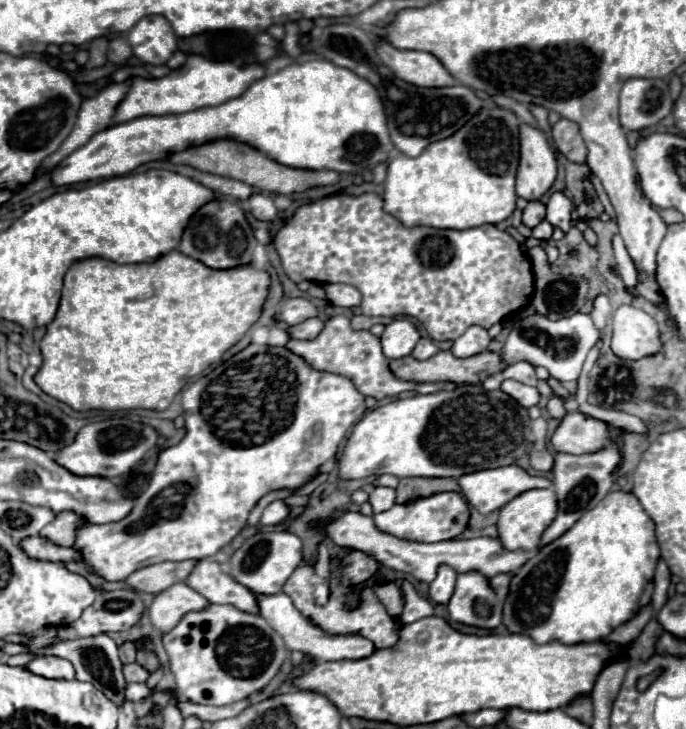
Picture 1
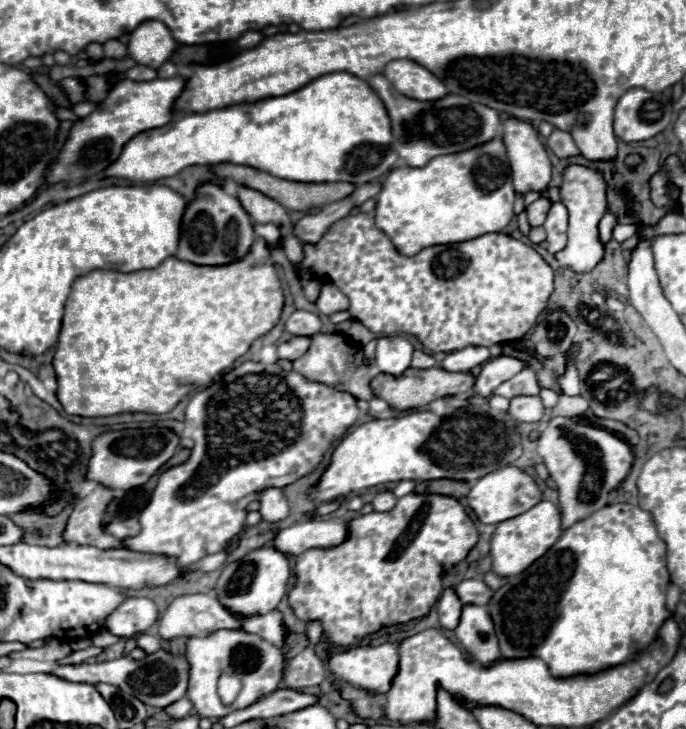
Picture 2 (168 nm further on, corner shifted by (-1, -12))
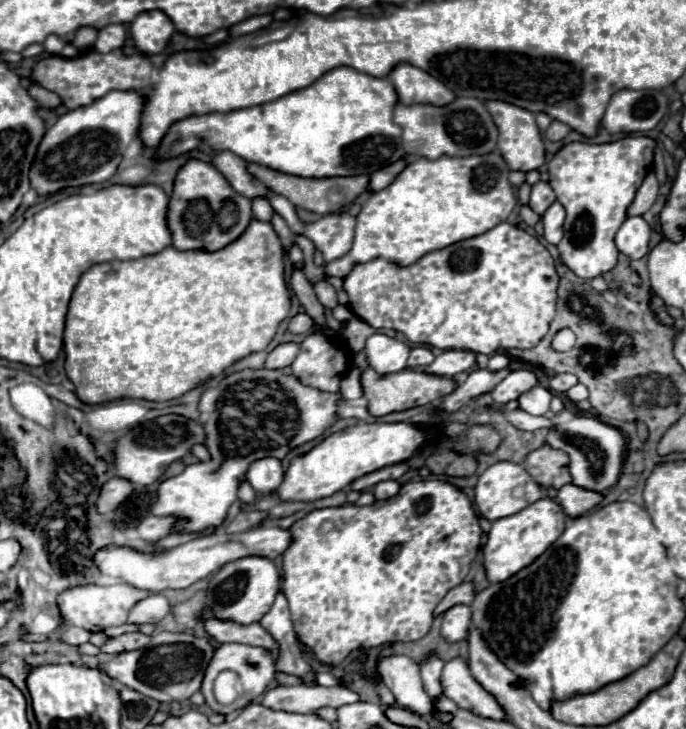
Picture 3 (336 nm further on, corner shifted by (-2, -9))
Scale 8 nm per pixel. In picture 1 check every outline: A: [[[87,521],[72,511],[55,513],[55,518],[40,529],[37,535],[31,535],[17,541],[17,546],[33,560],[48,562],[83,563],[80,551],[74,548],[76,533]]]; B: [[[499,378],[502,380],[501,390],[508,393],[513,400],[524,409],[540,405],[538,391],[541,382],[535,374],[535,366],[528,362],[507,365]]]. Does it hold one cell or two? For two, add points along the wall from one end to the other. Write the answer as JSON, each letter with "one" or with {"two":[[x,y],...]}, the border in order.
{"A":{"two":[[38,534],[62,546],[72,545]]},"B":{"two":[[502,380],[504,378],[511,378],[537,387]]}}

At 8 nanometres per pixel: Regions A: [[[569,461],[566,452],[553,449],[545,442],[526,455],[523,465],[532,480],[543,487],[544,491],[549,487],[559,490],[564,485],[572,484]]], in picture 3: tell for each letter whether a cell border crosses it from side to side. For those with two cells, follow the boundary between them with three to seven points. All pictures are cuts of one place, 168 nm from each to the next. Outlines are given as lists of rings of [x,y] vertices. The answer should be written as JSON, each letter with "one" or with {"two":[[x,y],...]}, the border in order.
{"A":"one"}

